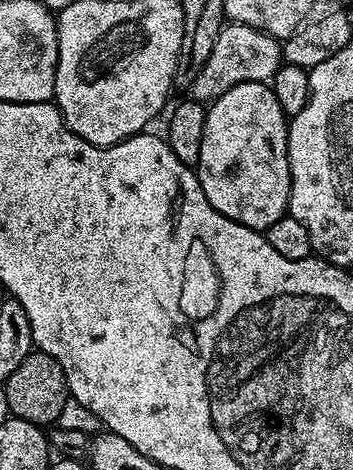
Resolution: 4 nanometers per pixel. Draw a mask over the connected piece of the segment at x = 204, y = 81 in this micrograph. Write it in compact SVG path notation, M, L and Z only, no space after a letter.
M227 23L216 38L216 46L212 46L212 54L208 54L208 62L204 62L204 70L196 74L193 99L213 102L237 84L264 84L273 81L276 70L284 63L282 47L279 37L269 36L267 32L261 32L252 26Z

